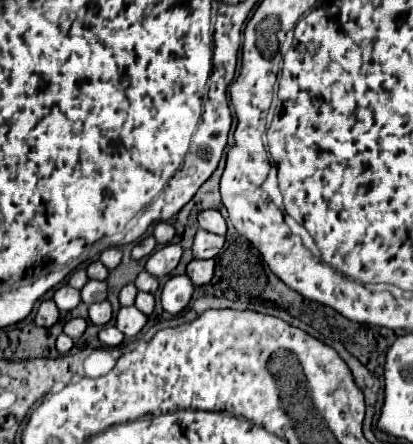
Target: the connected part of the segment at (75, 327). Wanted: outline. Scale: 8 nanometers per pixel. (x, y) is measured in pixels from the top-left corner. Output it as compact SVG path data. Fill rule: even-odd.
M72 318L64 324L64 334L68 334L74 340L80 338L84 334L84 330L86 330L86 320L84 318Z

